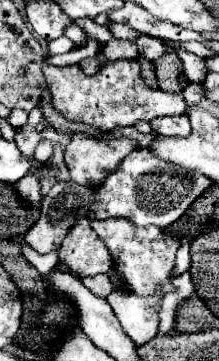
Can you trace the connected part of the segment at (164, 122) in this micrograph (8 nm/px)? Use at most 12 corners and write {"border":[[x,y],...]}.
{"border":[[185,114],[155,118],[151,128],[161,136],[189,136]]}

